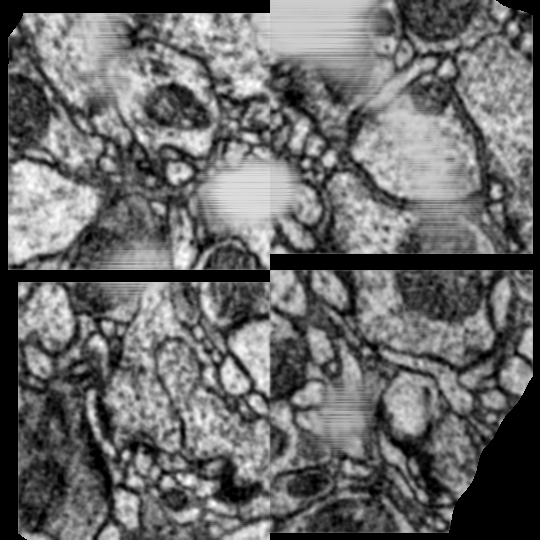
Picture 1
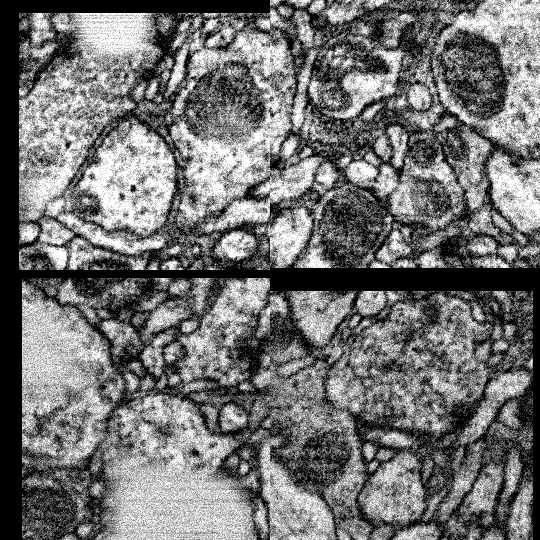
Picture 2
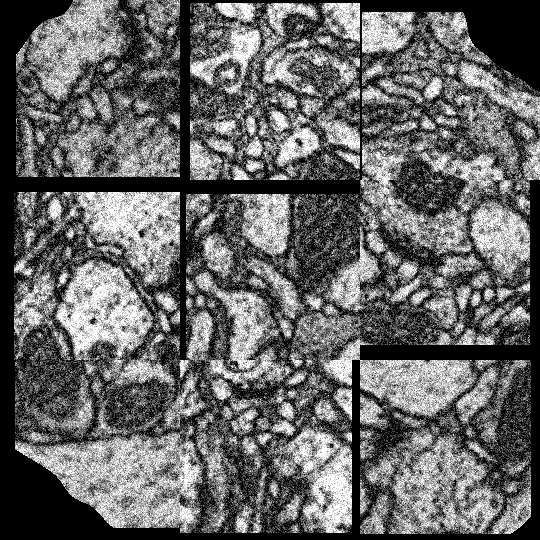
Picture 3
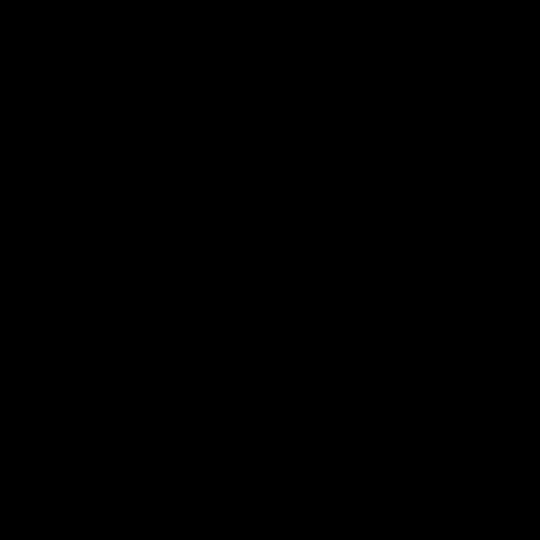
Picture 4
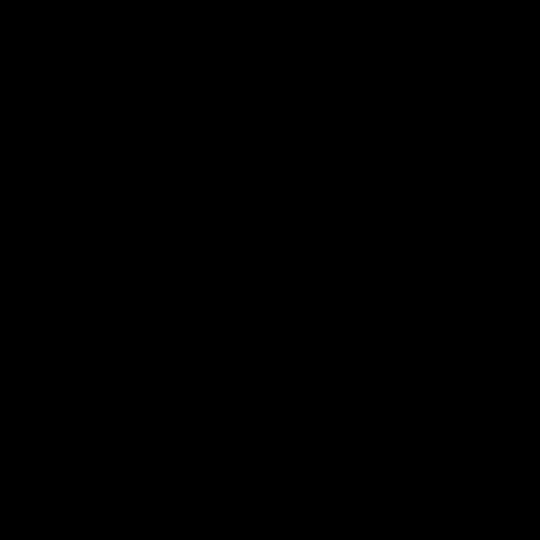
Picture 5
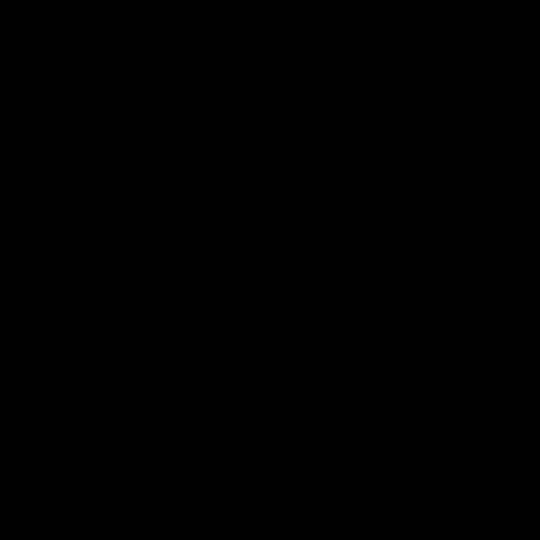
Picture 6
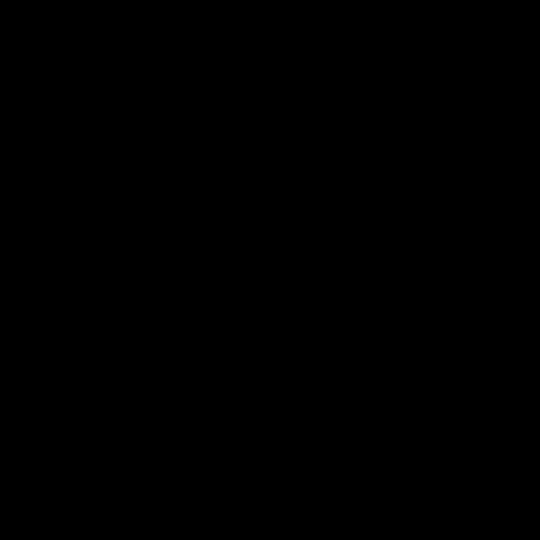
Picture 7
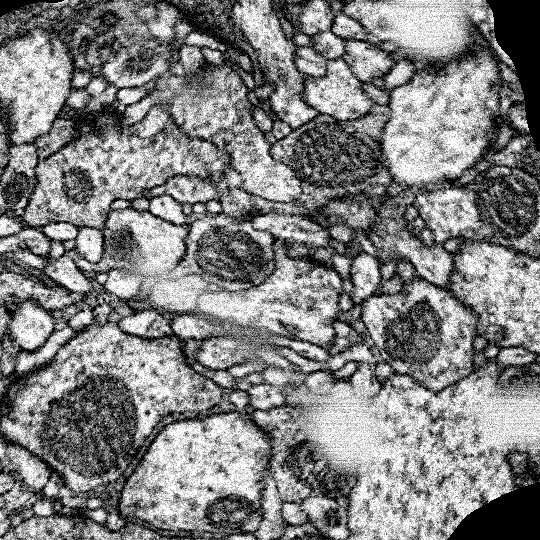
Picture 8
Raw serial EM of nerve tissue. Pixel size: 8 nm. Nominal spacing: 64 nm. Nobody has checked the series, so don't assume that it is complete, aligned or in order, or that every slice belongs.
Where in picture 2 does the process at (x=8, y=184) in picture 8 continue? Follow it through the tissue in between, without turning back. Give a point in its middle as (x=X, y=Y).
(x=467, y=152)

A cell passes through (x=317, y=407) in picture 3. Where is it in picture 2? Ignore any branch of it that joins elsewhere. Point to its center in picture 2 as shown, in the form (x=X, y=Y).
(x=210, y=412)

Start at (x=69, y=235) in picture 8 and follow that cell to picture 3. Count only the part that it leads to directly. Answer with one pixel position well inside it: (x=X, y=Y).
(x=302, y=141)

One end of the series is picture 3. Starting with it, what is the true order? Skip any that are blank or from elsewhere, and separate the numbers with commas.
3, 2, 1, 8

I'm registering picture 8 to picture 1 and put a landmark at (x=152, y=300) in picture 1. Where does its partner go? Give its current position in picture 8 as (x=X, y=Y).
(x=272, y=179)

